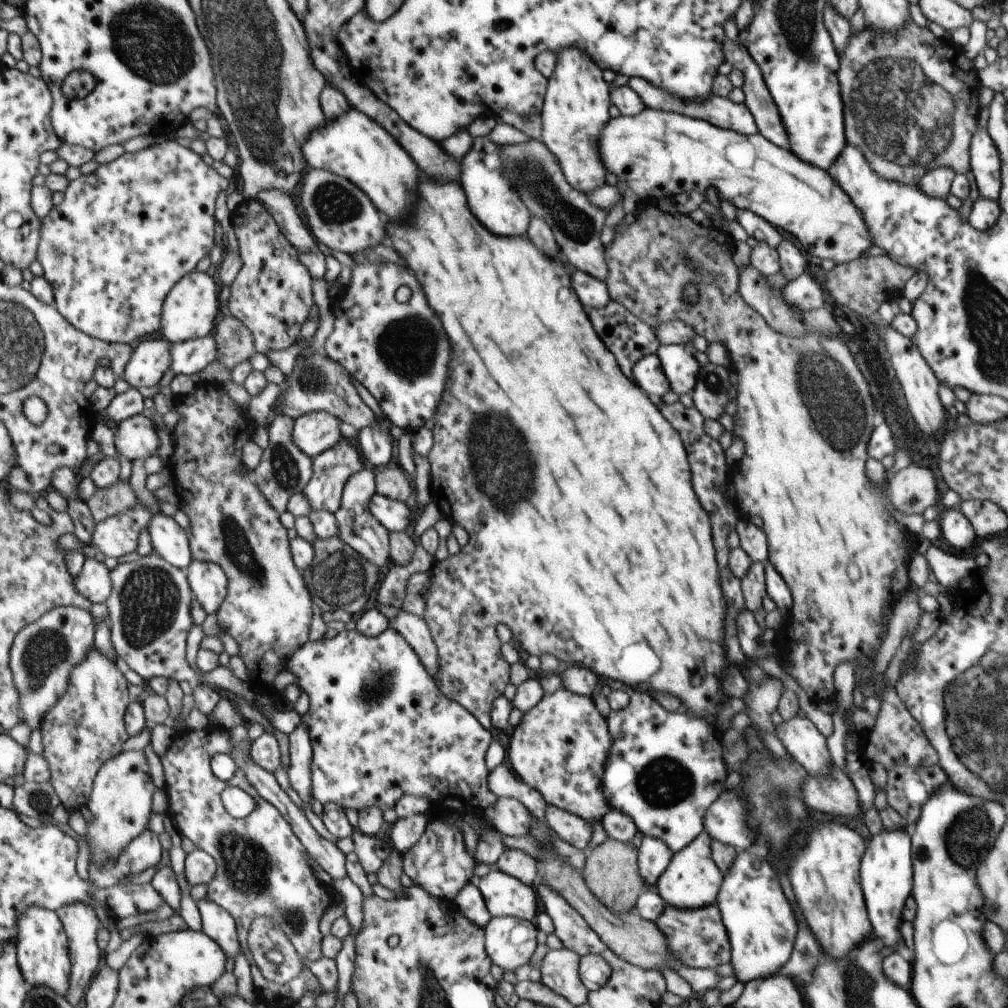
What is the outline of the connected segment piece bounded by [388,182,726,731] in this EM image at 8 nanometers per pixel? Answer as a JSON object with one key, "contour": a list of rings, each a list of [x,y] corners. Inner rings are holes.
{"contour":[[[424,182],[424,188],[420,188],[420,204],[416,204],[416,212],[412,212],[408,220],[388,222],[388,228],[392,228],[390,238],[398,254],[402,254],[406,260],[408,256],[414,256],[414,262],[408,262],[406,266],[416,272],[416,280],[424,284],[424,292],[428,292],[432,308],[444,316],[444,328],[448,328],[448,336],[452,336],[452,388],[448,388],[444,404],[440,404],[434,414],[434,444],[427,457],[431,464],[431,494],[438,498],[450,492],[458,500],[458,504],[438,504],[440,514],[452,525],[458,524],[464,528],[469,534],[469,541],[458,554],[435,561],[430,568],[430,588],[423,618],[437,646],[440,668],[434,679],[444,696],[467,708],[488,731],[494,726],[490,722],[490,706],[494,706],[495,700],[502,696],[504,684],[508,684],[510,676],[510,664],[500,654],[500,640],[496,638],[494,630],[496,624],[502,622],[510,628],[512,641],[523,656],[552,655],[558,658],[563,667],[578,665],[589,668],[599,678],[620,680],[631,688],[636,686],[636,692],[660,690],[676,694],[688,710],[714,724],[714,712],[726,698],[718,684],[718,676],[726,666],[722,648],[726,600],[718,580],[708,514],[702,510],[692,490],[688,453],[680,433],[648,400],[649,395],[622,374],[614,354],[608,352],[608,348],[596,336],[588,316],[584,314],[582,302],[579,297],[576,298],[575,289],[572,288],[574,268],[562,256],[560,260],[548,257],[528,235],[508,238],[492,234],[474,218],[466,196],[456,182]],[[480,512],[484,518],[476,518]]]}

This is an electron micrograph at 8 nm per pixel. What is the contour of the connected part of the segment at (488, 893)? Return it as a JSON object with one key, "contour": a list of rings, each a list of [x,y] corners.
{"contour":[[[498,868],[480,878],[477,886],[492,917],[515,916],[519,919],[536,918],[536,894],[523,881]]]}

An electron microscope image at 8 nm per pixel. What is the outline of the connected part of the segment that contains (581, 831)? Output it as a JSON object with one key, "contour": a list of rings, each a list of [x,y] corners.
{"contour":[[[549,805],[546,808],[546,819],[549,829],[554,830],[562,840],[585,852],[592,840],[592,824],[571,812]]]}

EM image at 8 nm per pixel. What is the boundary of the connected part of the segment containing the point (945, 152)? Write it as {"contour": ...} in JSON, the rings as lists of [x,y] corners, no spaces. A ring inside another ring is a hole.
{"contour":[[[908,18],[906,26],[898,34],[888,32],[888,34],[880,36],[880,32],[876,32],[876,28],[868,28],[868,26],[865,26],[860,32],[853,31],[844,52],[840,52],[840,56],[842,62],[838,75],[840,84],[843,85],[843,99],[846,105],[846,118],[844,119],[844,126],[847,129],[846,140],[850,146],[854,146],[862,152],[870,168],[880,178],[900,182],[904,186],[920,188],[919,182],[926,176],[930,168],[952,168],[956,174],[965,175],[971,171],[971,143],[976,132],[980,132],[980,119],[986,117],[986,108],[980,106],[980,92],[984,92],[984,83],[979,78],[980,68],[976,68],[976,60],[972,59],[972,56],[968,56],[968,48],[964,48],[964,44],[957,44],[953,39],[938,38],[928,27],[922,28]]]}

